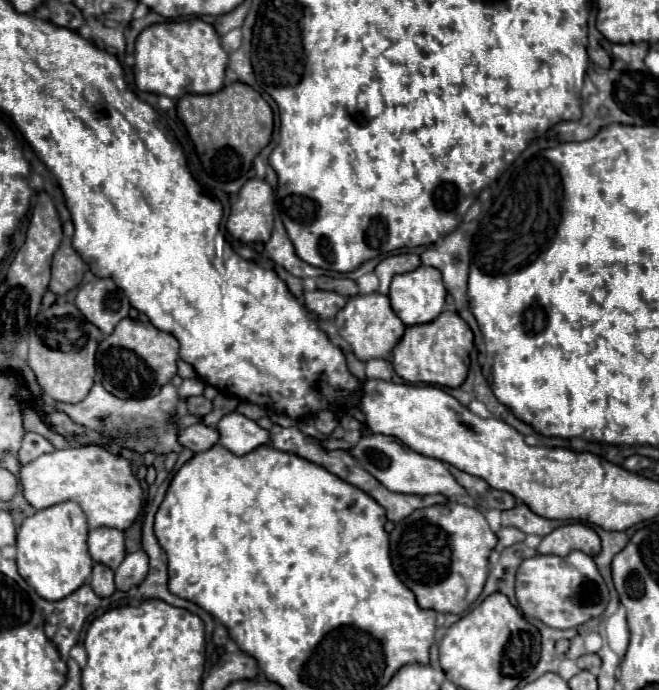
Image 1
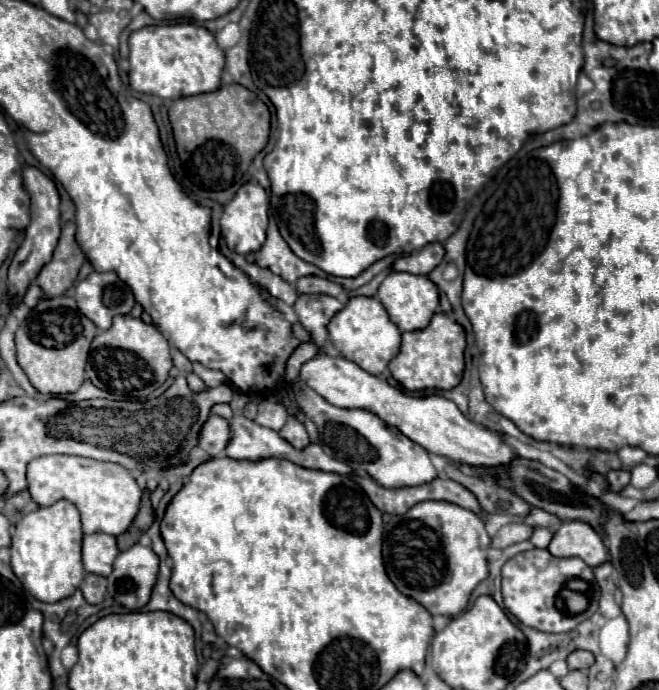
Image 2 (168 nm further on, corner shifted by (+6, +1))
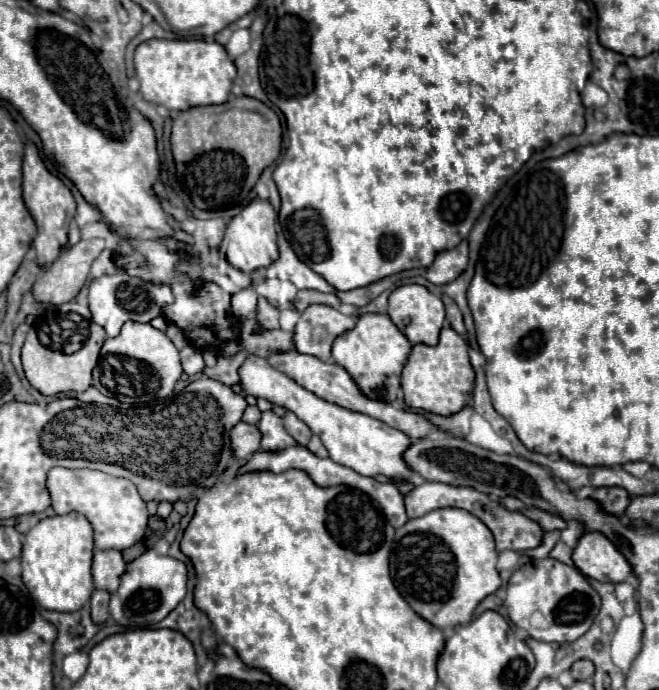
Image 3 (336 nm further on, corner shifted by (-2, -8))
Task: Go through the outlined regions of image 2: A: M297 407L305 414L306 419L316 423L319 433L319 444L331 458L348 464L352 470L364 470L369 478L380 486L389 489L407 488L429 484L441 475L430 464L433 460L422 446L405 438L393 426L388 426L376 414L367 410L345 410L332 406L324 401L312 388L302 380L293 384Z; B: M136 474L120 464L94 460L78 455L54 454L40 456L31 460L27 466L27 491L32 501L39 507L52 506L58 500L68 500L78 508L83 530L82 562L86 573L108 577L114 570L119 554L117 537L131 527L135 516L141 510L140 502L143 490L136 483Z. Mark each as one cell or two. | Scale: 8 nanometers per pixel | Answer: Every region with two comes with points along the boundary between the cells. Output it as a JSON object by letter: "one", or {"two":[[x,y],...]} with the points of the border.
{"A":"one","B":{"two":[[83,535],[94,531],[103,531],[117,536]]}}

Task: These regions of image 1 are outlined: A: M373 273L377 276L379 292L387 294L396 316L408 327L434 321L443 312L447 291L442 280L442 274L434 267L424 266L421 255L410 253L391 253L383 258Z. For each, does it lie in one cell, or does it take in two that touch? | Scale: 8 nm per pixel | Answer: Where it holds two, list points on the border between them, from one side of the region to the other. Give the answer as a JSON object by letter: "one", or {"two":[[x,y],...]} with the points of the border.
{"A":{"two":[[423,264],[420,264],[413,270],[396,274],[389,282],[387,293]]}}

